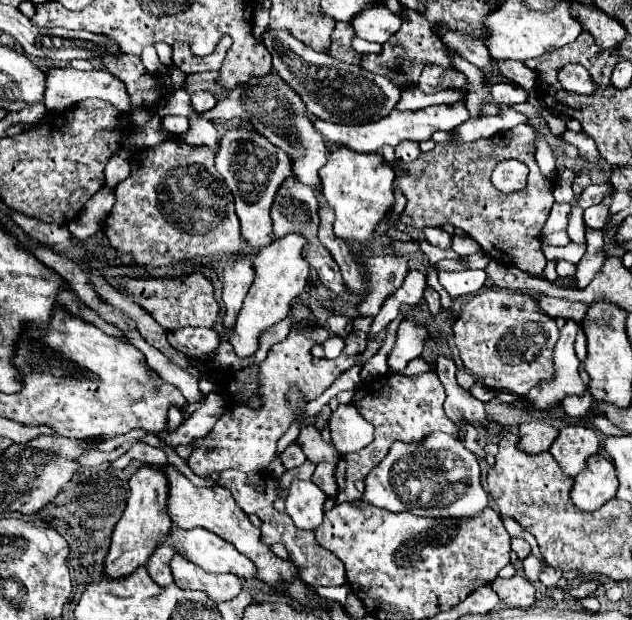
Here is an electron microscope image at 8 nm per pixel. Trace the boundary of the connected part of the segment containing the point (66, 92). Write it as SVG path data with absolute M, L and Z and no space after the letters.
M52 67L48 71L48 77L46 77L46 109L48 111L62 113L70 105L74 105L82 99L88 99L88 97L102 99L102 101L114 105L116 109L122 109L122 113L130 109L130 95L126 93L126 85L122 85L122 81L118 81L114 75L110 75L106 71L86 73L86 71L78 71L72 67Z

